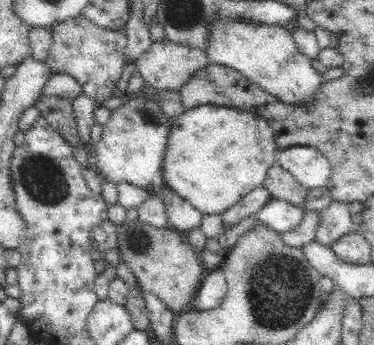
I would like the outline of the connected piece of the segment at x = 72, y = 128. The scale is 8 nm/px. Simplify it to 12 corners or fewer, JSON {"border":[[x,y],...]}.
{"border":[[71,98],[34,105],[73,148],[82,144]]}

